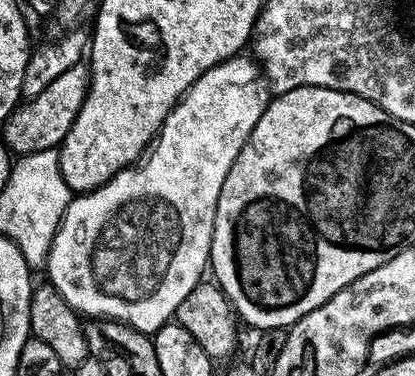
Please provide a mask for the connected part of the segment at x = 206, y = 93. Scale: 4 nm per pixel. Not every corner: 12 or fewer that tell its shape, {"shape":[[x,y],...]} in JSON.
{"shape":[[257,62],[186,90],[141,162],[71,198],[44,271],[94,317],[78,241],[148,193],[214,223],[267,105]]}

